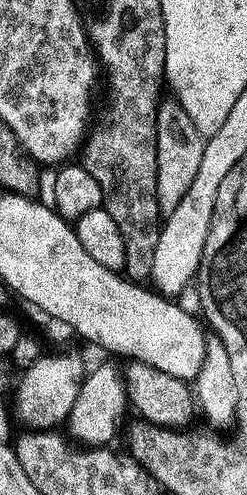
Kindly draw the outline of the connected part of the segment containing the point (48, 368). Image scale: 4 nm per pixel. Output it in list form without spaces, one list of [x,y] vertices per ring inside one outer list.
[[[56,353],[53,357],[43,355],[38,359],[35,365],[29,369],[23,370],[22,377],[24,377],[24,379],[16,389],[16,413],[20,416],[21,423],[25,425],[23,428],[28,431],[54,431],[60,426],[63,426],[65,422],[67,422],[69,415],[74,411],[74,403],[78,403],[78,395],[80,394],[81,387],[84,385],[85,376],[86,368],[84,369],[84,361],[76,353]]]

